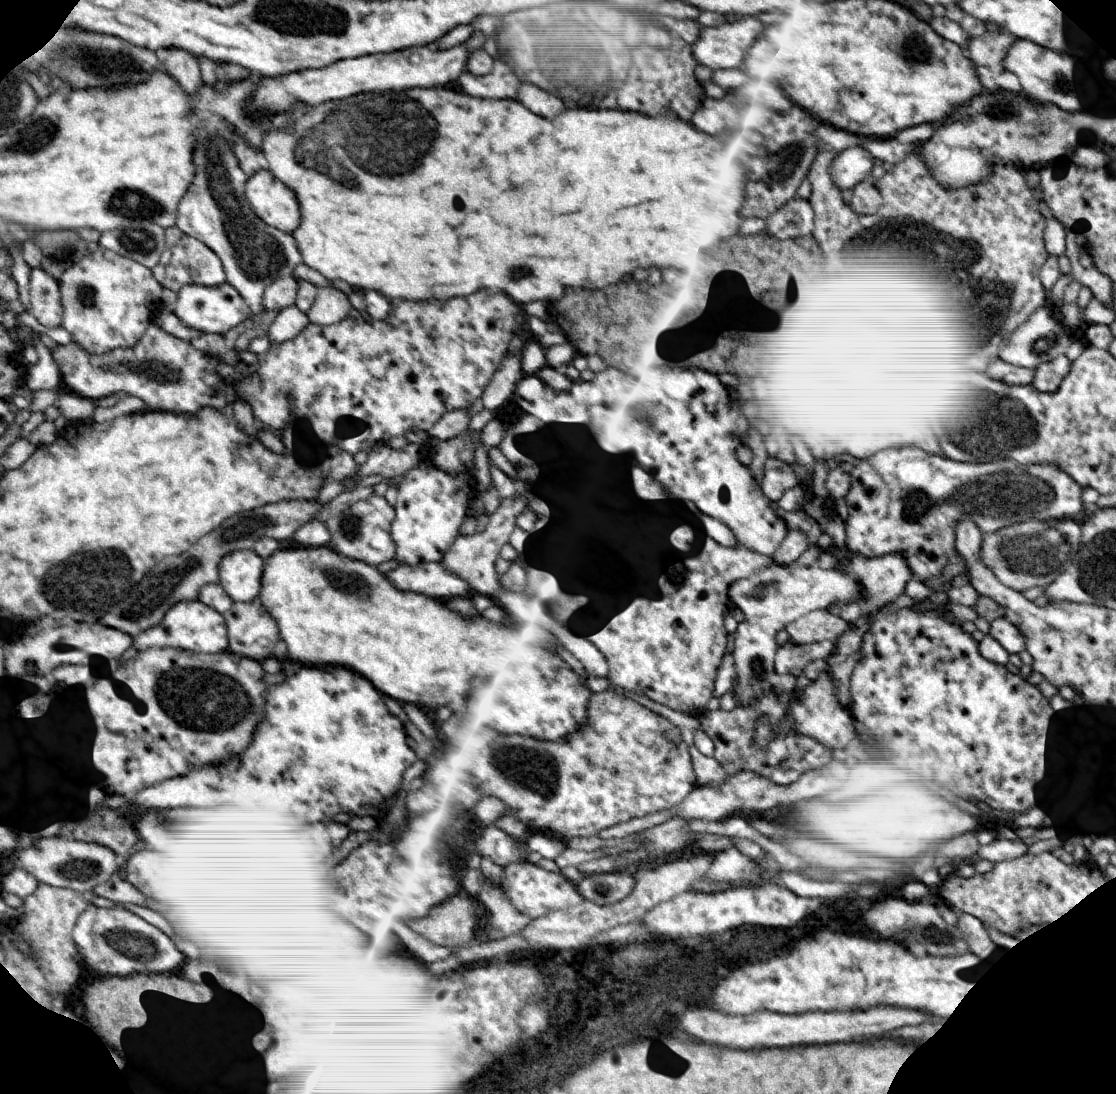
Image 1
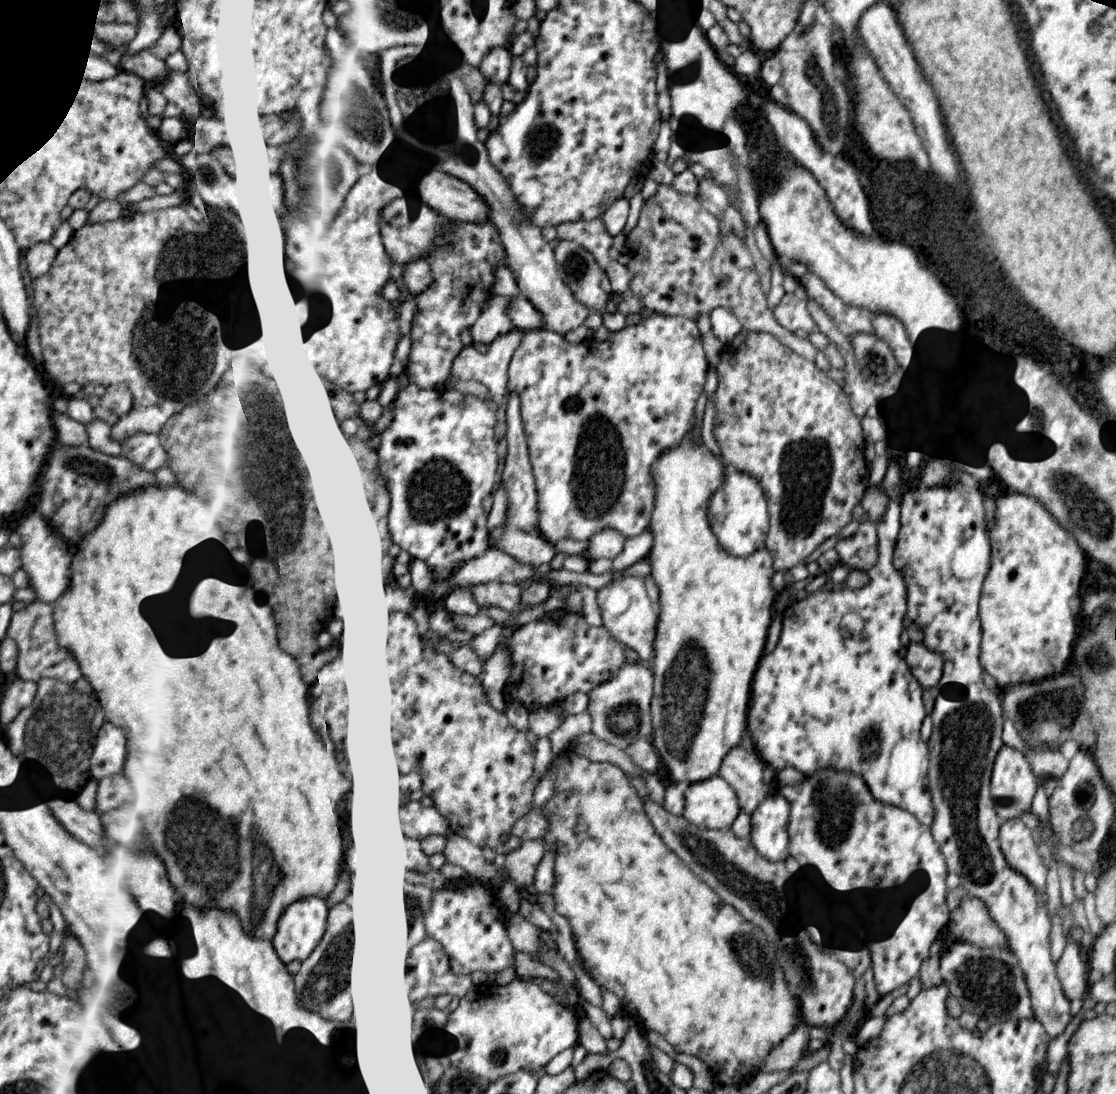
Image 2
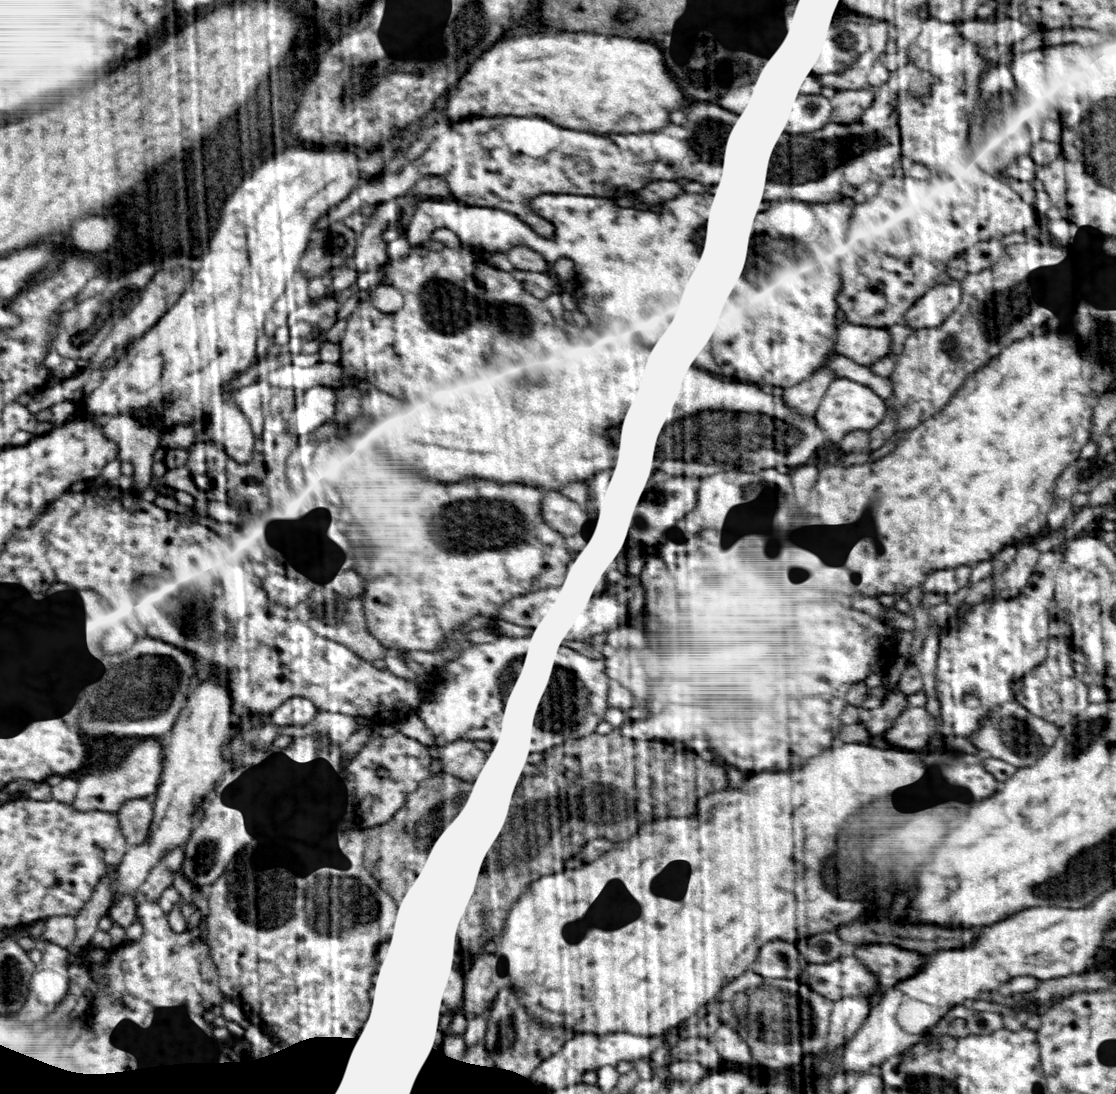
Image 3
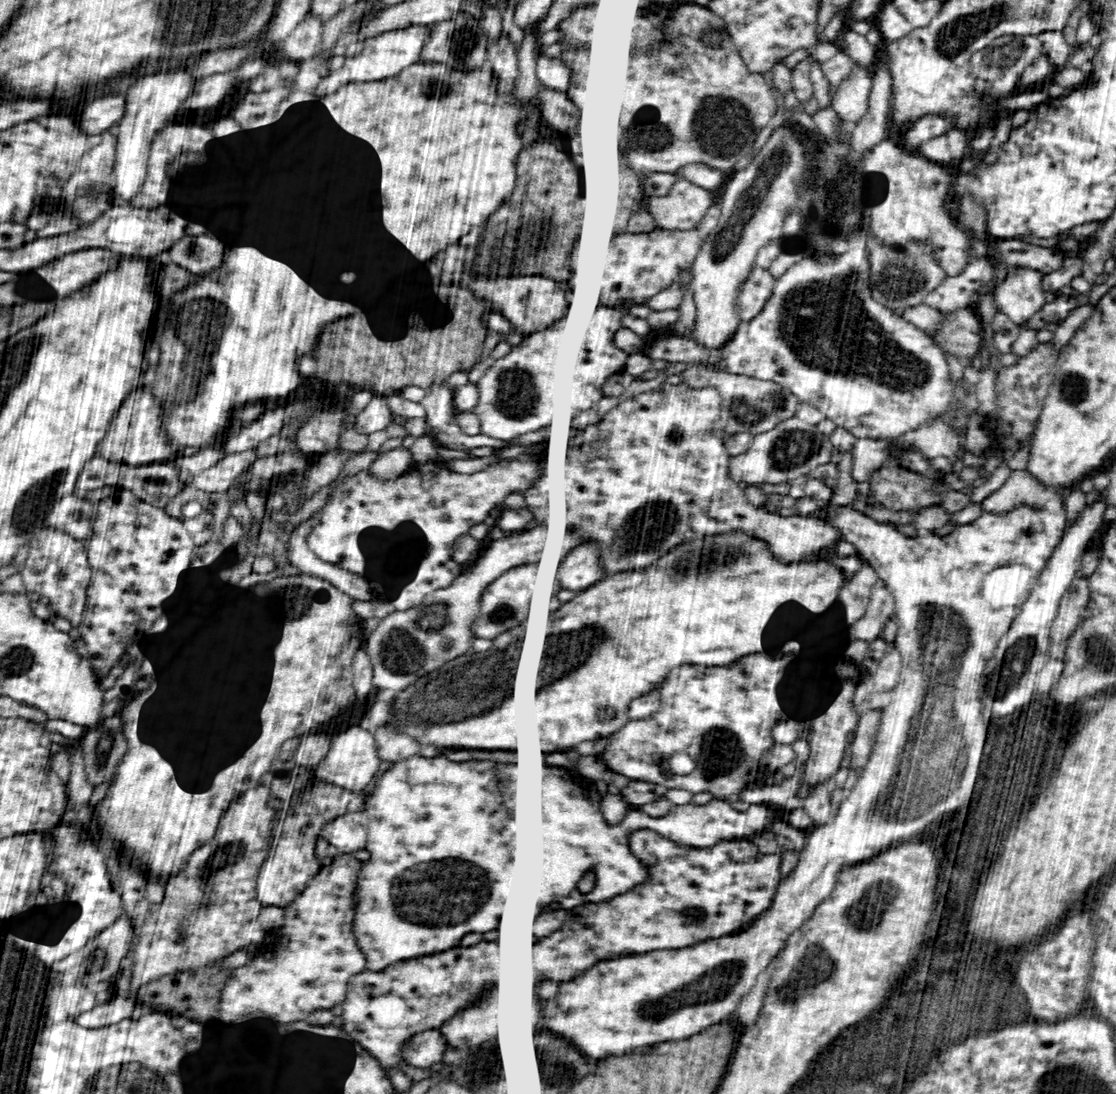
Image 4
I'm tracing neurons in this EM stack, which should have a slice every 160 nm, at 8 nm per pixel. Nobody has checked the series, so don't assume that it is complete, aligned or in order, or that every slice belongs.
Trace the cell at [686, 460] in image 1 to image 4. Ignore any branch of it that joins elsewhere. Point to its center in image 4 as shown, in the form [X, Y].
[522, 394]

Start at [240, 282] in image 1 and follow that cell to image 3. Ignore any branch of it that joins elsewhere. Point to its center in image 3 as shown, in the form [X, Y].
[1013, 734]

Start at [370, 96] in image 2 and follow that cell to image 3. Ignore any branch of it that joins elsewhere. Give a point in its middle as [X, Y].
[98, 788]

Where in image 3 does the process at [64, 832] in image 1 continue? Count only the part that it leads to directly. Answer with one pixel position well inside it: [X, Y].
[771, 325]

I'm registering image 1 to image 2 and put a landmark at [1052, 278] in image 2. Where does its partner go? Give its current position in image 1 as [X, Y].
[627, 1085]

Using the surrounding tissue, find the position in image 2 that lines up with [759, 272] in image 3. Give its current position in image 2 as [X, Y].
[858, 729]

